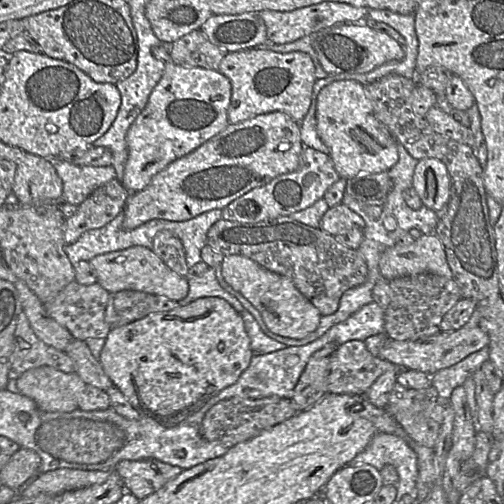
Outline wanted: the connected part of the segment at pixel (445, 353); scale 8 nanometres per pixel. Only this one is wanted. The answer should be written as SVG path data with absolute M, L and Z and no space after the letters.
M474 309L468 322L460 329L450 332L439 332L427 338L413 341L397 341L389 339L379 351L378 357L390 361L401 369L415 370L428 375L446 369L470 354L482 350L489 345L489 335L481 327L481 316Z

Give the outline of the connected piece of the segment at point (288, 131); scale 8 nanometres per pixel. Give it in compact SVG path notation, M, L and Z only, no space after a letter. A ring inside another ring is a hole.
M283 112L229 123L219 134L157 173L145 189L131 193L122 227L132 230L153 219L185 221L213 209L222 210L250 190L297 170L303 147L300 123Z

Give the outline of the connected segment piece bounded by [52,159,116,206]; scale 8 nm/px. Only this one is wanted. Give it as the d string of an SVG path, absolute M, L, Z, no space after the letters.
M53 159L53 166L62 181L61 203L80 205L94 190L115 179L115 169L80 166L65 160Z

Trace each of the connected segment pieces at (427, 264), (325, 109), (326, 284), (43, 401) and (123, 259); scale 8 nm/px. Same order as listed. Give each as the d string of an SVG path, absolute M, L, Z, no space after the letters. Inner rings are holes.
M423 234L410 245L395 244L386 249L380 257L379 272L388 281L421 273L453 276L443 244L435 234Z
M334 81L320 91L316 101L316 129L343 179L388 171L399 159L397 141L377 118L364 85L357 81Z
M279 216L264 219L261 222L220 219L210 227L206 244L224 256L245 256L272 272L286 276L300 293L319 310L321 316L328 316L336 312L346 290L361 285L367 279L367 265L358 249L348 248L342 245L335 236L320 228L303 224L291 216Z
M51 366L29 369L15 380L15 390L34 400L44 412L68 413L78 409L86 385L76 372L65 373Z
M142 246L101 254L89 261L96 273L97 283L107 292L122 290L142 291L170 300L180 301L189 290L187 277L181 276L167 267L155 253Z

